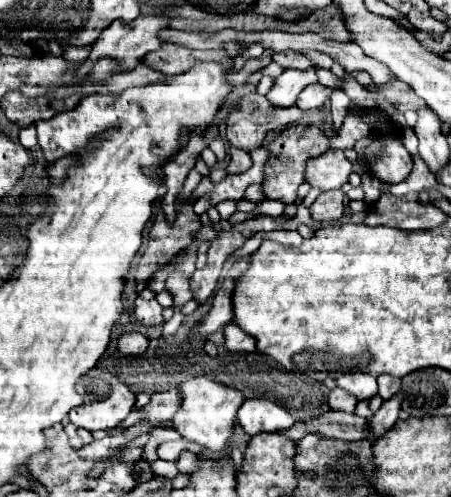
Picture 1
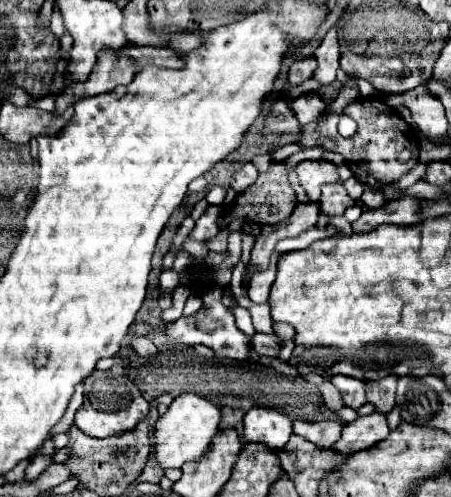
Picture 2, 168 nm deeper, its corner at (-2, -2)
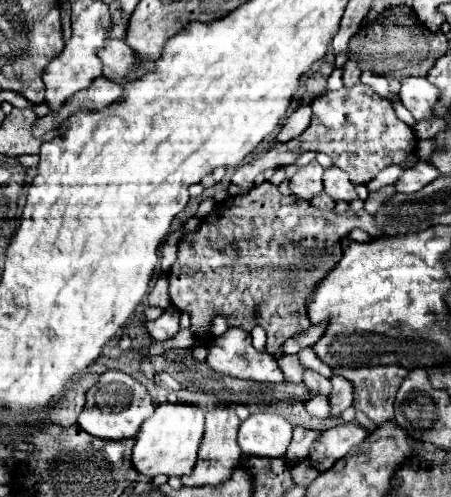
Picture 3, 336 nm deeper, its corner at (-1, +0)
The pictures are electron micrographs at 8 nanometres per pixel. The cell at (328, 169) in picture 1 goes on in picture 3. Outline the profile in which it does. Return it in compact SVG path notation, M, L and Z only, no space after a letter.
M312 160L306 166L302 166L290 178L290 190L292 190L292 194L296 194L298 198L304 198L304 200L314 198L316 194L322 192L322 174L324 174L324 168L316 160Z

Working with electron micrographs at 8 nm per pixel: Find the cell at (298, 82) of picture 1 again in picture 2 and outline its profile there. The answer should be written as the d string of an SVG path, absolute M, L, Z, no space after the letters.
M333 26L325 40L321 42L321 46L317 48L317 62L319 62L319 68L315 70L315 76L317 80L321 80L321 84L331 84L337 76L337 70L339 70L339 36L337 36L337 26Z

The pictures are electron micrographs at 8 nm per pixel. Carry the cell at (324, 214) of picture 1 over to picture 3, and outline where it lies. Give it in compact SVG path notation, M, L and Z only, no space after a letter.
M330 168L324 172L324 192L334 198L336 202L338 200L344 200L344 202L350 202L354 198L358 198L356 190L354 190L354 184L350 182L348 174L342 172L340 168Z

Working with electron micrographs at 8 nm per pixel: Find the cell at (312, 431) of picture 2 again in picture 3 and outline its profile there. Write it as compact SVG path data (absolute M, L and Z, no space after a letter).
M294 426L294 436L292 436L292 442L288 446L288 452L286 452L286 462L288 466L296 464L298 460L304 460L312 448L312 444L320 438L320 430L308 430L308 428L302 428L302 426Z

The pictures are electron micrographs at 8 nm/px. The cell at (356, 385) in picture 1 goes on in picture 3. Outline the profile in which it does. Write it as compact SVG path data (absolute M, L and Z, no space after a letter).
M334 374L332 378L332 394L330 394L330 408L332 408L332 416L340 416L346 408L350 408L354 404L354 392L352 392L352 384L340 376L340 374Z

